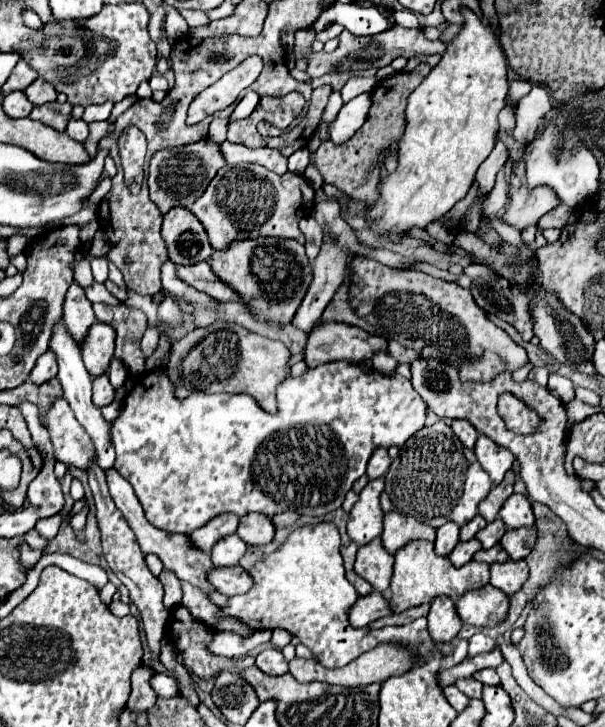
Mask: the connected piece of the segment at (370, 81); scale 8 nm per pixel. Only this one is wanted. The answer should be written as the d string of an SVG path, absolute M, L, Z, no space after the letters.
M353 76L341 90L341 98L343 98L343 104L347 104L349 100L353 100L355 96L363 94L363 92L371 92L375 88L377 80L375 78L359 78L359 76Z

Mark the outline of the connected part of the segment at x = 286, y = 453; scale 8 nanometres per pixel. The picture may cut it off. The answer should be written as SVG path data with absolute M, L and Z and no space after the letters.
M329 362L329 364L321 364L317 368L305 370L303 376L297 376L297 378L287 376L277 386L277 412L273 416L267 416L257 406L257 402L247 394L193 394L189 398L179 400L173 396L173 386L169 382L169 378L165 376L165 364L163 364L163 368L145 372L139 378L135 378L135 388L125 398L125 412L121 412L121 416L113 422L111 436L113 436L115 454L117 454L113 468L117 472L121 472L121 476L125 476L125 480L129 480L129 484L133 486L135 496L139 498L139 502L143 506L145 518L155 528L161 528L165 532L181 532L181 534L187 532L189 534L195 528L203 526L213 516L217 516L221 512L231 512L231 510L267 510L267 512L263 512L267 516L273 516L273 514L285 512L285 510L293 510L297 514L323 516L327 512L337 510L341 506L345 494L351 490L353 482L365 474L369 454L373 454L373 450L377 446L385 446L385 448L403 446L409 436L413 436L417 430L421 430L425 426L425 412L427 412L425 402L421 400L421 396L417 396L411 382L407 378L403 378L399 372L385 376L377 370L367 372L359 364L349 364L349 362Z

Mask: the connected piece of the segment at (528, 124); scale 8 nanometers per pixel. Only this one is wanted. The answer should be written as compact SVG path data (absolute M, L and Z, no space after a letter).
M533 86L533 90L523 96L517 104L517 124L513 130L513 136L517 142L527 144L535 138L535 130L541 122L541 118L553 108L549 92L545 92L545 86Z

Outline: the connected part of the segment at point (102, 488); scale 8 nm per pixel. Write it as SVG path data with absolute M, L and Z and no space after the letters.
M93 464L89 468L89 488L93 494L93 504L95 504L95 518L97 518L97 528L101 532L101 546L103 546L103 556L109 564L109 568L115 572L115 576L127 586L129 596L133 600L133 604L137 606L141 620L143 620L143 628L145 628L145 636L149 640L149 646L155 654L159 654L159 640L165 634L165 624L169 620L169 610L163 606L163 586L161 582L149 572L143 552L137 544L137 538L133 536L133 530L129 528L127 520L123 518L123 514L119 512L119 508L113 504L107 484L105 484L105 472Z

